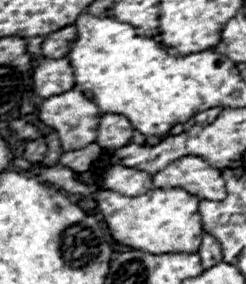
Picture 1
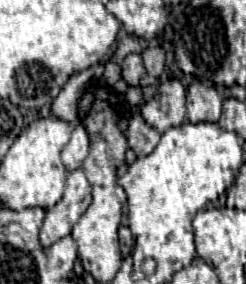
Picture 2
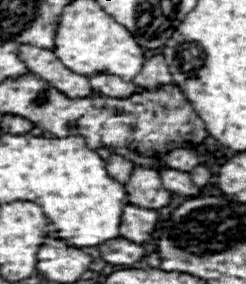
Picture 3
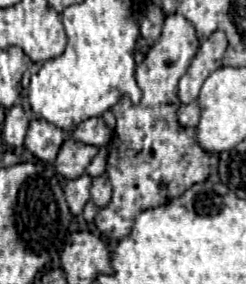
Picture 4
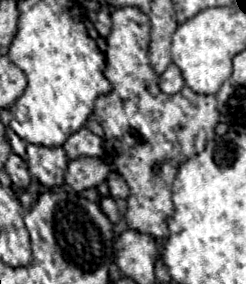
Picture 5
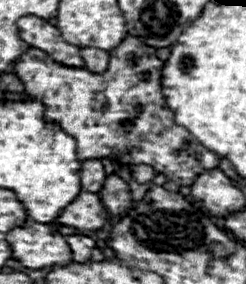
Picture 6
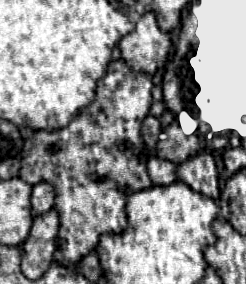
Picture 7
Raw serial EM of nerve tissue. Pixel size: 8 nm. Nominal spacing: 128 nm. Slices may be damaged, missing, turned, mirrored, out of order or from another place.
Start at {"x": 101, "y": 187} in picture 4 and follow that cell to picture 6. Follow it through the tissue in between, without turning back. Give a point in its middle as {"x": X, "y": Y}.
{"x": 142, "y": 174}

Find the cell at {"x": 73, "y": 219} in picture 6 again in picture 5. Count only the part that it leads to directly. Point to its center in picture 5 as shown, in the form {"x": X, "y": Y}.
{"x": 46, "y": 166}

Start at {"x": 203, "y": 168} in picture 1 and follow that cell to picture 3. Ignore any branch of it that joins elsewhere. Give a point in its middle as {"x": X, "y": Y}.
{"x": 42, "y": 64}

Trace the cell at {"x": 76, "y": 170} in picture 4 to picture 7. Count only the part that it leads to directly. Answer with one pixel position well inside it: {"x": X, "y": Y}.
{"x": 179, "y": 143}

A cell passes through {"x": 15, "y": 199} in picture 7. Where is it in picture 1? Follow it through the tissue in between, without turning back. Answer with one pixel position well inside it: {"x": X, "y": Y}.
{"x": 166, "y": 219}

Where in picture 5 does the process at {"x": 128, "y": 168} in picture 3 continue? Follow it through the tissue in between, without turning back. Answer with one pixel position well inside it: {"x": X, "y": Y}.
{"x": 82, "y": 142}

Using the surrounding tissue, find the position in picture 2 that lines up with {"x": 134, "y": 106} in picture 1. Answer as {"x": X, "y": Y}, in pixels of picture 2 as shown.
{"x": 156, "y": 161}

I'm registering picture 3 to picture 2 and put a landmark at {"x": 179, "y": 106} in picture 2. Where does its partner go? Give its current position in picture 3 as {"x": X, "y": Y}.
{"x": 153, "y": 201}

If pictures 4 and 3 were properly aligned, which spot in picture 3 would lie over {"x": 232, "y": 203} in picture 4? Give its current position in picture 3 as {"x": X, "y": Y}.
{"x": 181, "y": 31}

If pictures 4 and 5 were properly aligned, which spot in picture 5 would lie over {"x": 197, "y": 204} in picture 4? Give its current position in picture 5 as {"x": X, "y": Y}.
{"x": 217, "y": 163}

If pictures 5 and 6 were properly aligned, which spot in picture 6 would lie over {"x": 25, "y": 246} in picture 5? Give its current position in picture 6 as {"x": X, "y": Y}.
{"x": 152, "y": 282}

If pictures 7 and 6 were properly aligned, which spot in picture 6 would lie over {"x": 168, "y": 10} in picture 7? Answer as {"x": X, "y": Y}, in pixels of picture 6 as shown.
{"x": 239, "y": 219}

